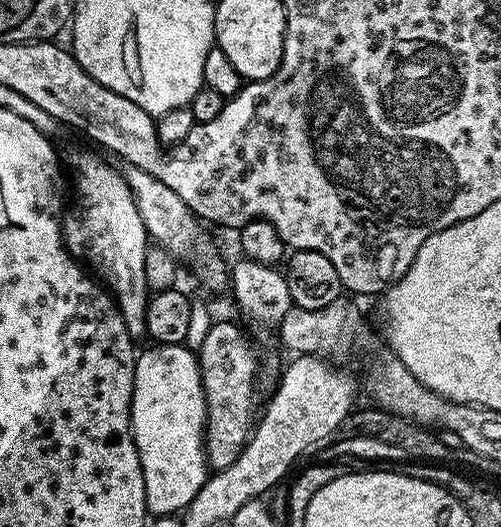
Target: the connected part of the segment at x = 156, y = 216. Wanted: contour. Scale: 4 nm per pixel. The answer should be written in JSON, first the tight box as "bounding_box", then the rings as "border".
{"bounding_box":[122,166,229,291],"border":[[[127,166],[122,175],[137,200],[137,208],[141,212],[141,220],[147,229],[148,239],[158,244],[176,260],[182,260],[184,263],[195,262],[195,274],[199,277],[201,285],[208,286],[211,290],[226,291],[229,286],[228,263],[223,263],[218,248],[211,244],[210,236],[203,231],[204,223],[189,208],[189,204],[185,204],[185,200],[181,200],[181,196],[177,196],[173,188],[161,184],[157,176],[141,172],[141,168]]]}

